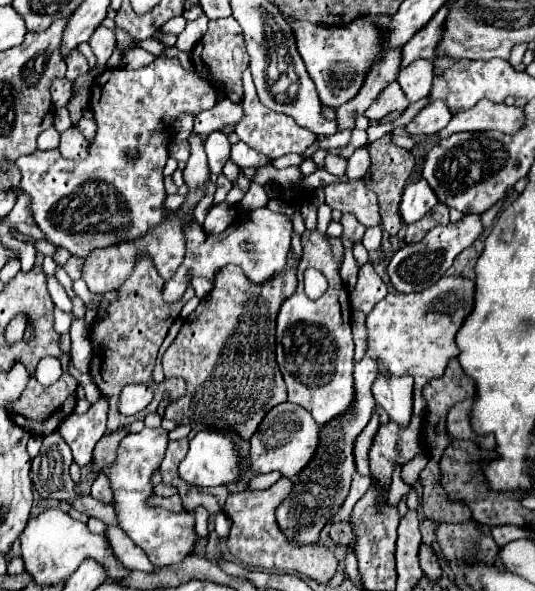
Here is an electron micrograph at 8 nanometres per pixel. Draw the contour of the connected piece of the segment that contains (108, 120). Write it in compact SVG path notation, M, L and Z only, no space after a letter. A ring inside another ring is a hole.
M160 56L156 58L152 64L148 66L142 66L138 70L128 70L128 68L106 68L100 76L96 76L94 84L92 84L92 98L90 98L90 108L94 112L94 120L98 124L98 132L96 132L96 138L94 142L90 142L90 152L88 152L88 158L82 160L82 162L72 162L72 160L64 160L60 156L58 150L36 150L28 156L20 156L18 158L18 168L22 172L22 182L18 184L20 190L28 192L30 198L32 198L32 214L34 214L34 222L36 226L40 226L40 230L46 234L46 240L54 246L60 246L60 248L66 248L70 250L74 256L82 256L86 258L92 250L96 248L104 248L104 246L114 246L116 242L134 242L136 238L142 238L152 226L158 226L160 222L168 220L170 216L170 210L164 208L164 198L166 198L166 192L164 192L164 176L162 176L162 170L164 170L164 164L168 160L168 144L172 142L172 124L174 120L180 116L180 114L198 114L202 110L210 110L214 108L216 104L216 90L212 84L208 84L208 80L198 76L196 72L186 72L182 70L178 58L168 58L168 56ZM130 150L136 150L136 158L134 162L128 158L128 152Z

